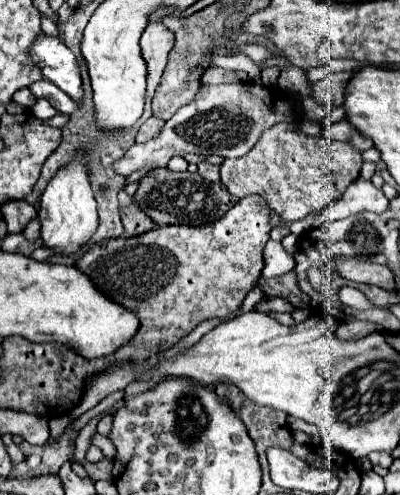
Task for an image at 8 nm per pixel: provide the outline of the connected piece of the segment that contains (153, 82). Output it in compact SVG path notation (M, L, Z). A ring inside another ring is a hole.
M150 22L142 34L142 56L148 64L148 90L146 98L152 100L156 86L162 78L164 66L168 62L168 52L174 44L174 32L170 32L162 22Z

